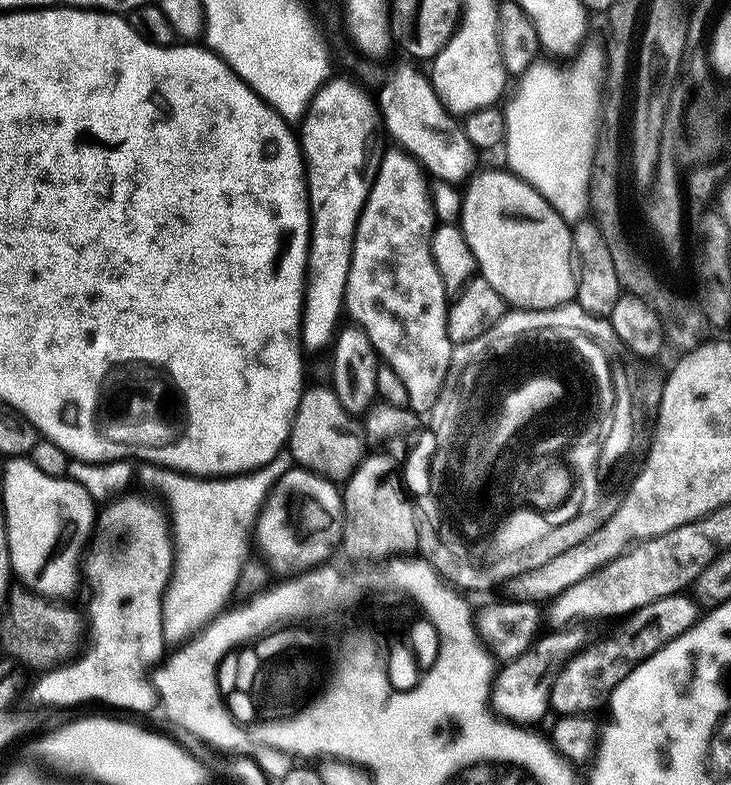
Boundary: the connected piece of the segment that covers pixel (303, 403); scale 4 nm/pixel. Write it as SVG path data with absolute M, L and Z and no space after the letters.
M309 387L298 402L296 417L292 419L292 429L288 435L287 451L301 468L308 469L315 476L322 476L333 482L346 482L356 472L356 467L366 455L366 440L359 431L347 432L353 417L344 411L331 387Z

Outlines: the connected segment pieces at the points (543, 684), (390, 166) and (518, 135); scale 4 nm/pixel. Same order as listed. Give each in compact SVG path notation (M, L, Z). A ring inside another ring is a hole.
M552 630L549 636L541 635L518 658L507 661L495 673L490 693L490 707L497 717L517 726L532 726L535 720L549 715L552 684L564 665L576 655L582 641L576 630Z
M395 150L396 152L385 151L380 157L380 169L376 172L376 177L372 183L372 188L368 192L368 197L364 203L364 208L360 212L360 217L356 223L356 233L354 234L354 246L352 247L352 257L350 258L350 274L346 278L344 287L344 308L346 316L349 316L351 323L355 327L361 328L370 338L374 346L377 357L387 367L391 368L394 374L406 386L408 395L407 407L411 408L417 414L431 413L432 407L436 404L438 394L444 385L444 379L448 373L448 367L452 364L451 354L454 345L450 342L446 322L448 321L448 305L450 303L450 293L442 286L442 277L438 274L438 266L434 266L432 257L432 233L437 227L438 221L434 210L432 209L432 194L430 191L430 180L426 175L425 169L420 165L413 156L404 150Z
M592 52L588 56L589 64L585 68L579 68L578 65L572 64L569 68L559 68L556 64L542 64L535 62L530 65L526 71L519 73L516 89L512 92L512 97L508 100L508 105L503 105L504 121L506 122L506 149L508 148L508 164L512 175L520 180L524 180L534 190L538 190L538 194L542 194L542 198L546 198L546 202L550 202L550 206L564 220L569 222L579 222L589 215L588 206L588 187L590 186L590 170L592 169L592 159L596 153L596 142L598 139L598 121L602 116L602 77L606 72L606 64L596 52Z

